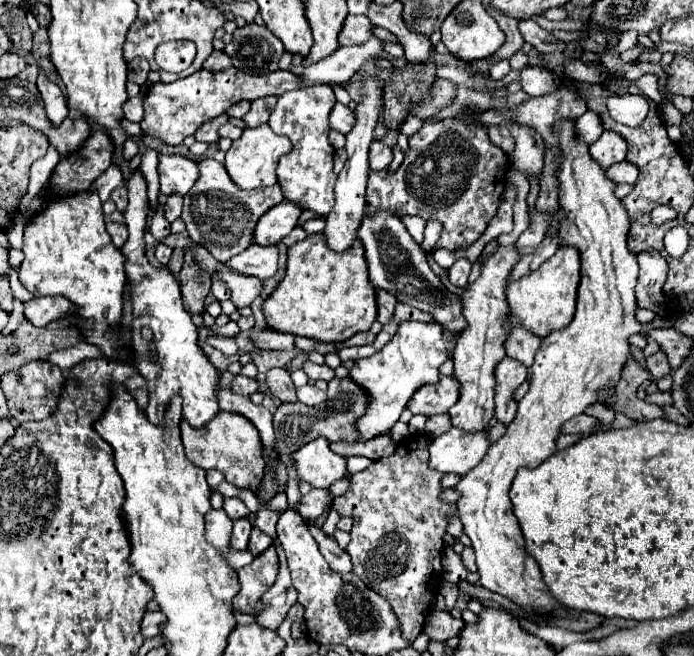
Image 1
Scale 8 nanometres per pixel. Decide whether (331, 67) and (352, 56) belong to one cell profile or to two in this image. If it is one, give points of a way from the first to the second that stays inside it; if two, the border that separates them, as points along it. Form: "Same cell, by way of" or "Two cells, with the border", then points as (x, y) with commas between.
Same cell, by way of (340, 58)

